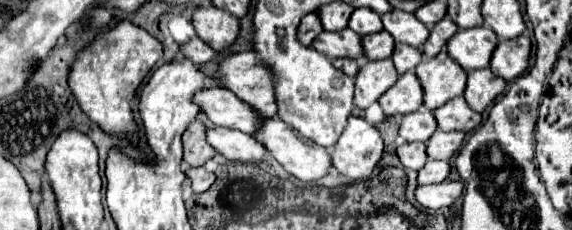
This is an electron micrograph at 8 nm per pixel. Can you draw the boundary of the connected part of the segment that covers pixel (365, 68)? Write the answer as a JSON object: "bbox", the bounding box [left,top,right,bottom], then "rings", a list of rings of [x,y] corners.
{"bbox":[354,60,398,108],"rings":[[[374,60],[364,62],[356,76],[356,92],[354,106],[368,108],[378,102],[378,98],[398,82],[398,72],[394,70],[394,62],[390,60]]]}

